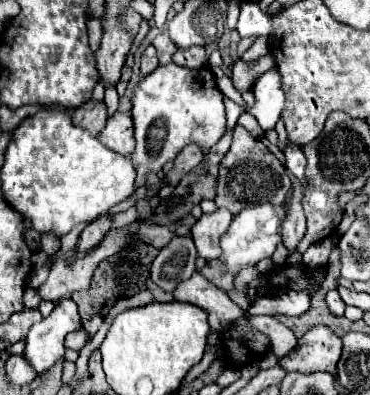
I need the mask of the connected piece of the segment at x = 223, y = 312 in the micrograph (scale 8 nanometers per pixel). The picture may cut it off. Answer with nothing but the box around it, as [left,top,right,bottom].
[173,272,249,330]

